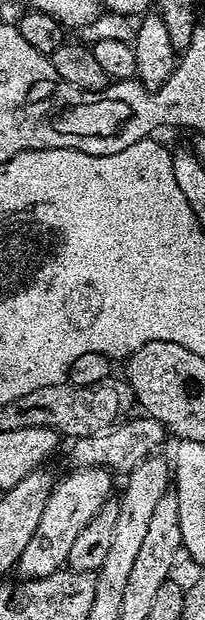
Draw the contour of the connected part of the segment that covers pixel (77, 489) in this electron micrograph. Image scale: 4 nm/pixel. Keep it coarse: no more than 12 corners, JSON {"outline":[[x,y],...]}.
{"outline":[[111,470],[70,471],[16,569],[46,577],[111,500]]}

